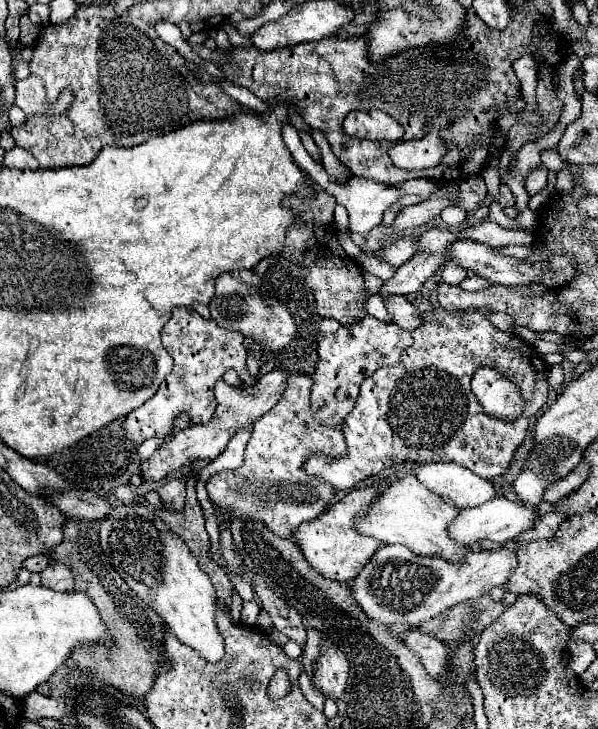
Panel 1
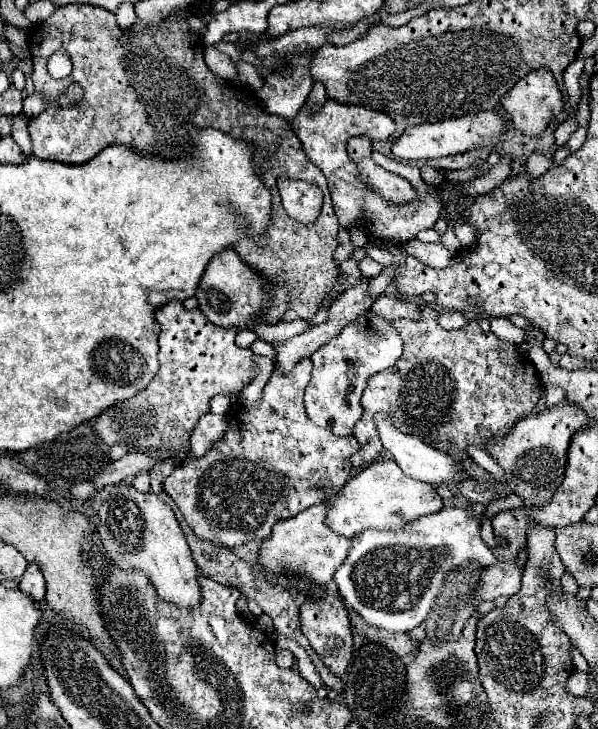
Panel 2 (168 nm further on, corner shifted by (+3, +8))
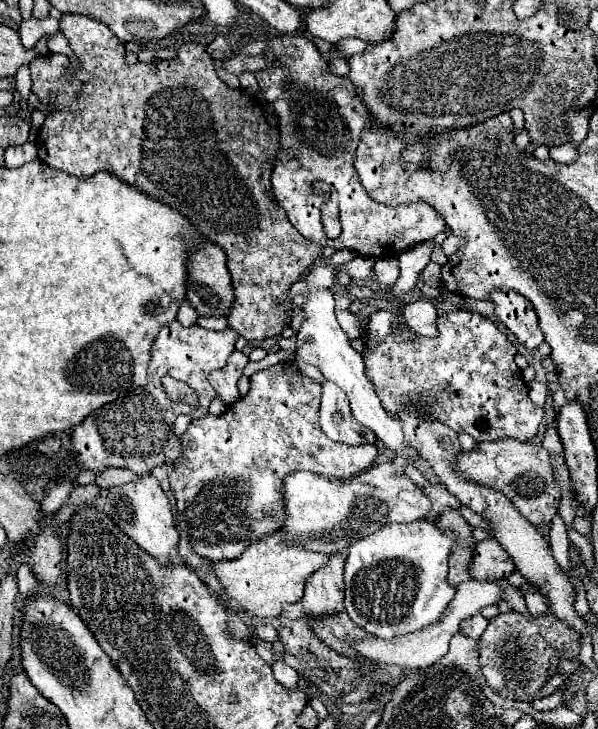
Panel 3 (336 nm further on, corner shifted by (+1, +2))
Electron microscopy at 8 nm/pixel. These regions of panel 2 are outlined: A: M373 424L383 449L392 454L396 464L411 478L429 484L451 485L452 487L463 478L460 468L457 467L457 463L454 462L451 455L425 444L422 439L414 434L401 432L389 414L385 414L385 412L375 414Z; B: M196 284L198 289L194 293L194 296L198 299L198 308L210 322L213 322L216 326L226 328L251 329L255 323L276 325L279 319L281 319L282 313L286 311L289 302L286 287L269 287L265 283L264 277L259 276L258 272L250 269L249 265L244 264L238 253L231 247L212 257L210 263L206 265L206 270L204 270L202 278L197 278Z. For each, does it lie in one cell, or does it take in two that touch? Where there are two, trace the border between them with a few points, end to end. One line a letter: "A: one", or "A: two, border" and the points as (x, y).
A: one
B: one

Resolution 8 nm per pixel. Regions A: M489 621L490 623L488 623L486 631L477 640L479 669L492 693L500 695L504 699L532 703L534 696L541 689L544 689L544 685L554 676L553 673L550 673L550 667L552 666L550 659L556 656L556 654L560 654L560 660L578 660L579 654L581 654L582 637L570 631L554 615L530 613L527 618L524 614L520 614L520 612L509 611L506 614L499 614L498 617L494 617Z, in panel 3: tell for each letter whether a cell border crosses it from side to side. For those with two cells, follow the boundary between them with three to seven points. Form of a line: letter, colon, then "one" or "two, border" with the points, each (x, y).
A: one

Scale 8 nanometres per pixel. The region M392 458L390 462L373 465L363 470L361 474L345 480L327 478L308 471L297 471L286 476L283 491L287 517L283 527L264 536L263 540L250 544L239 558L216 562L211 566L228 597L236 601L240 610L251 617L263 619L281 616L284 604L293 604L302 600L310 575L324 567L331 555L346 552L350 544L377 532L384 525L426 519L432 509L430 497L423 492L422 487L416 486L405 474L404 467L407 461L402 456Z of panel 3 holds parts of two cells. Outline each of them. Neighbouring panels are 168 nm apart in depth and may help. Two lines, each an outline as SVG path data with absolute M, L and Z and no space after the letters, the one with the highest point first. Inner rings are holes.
M402 456L392 458L390 462L373 465L371 468L363 470L361 474L356 474L345 480L327 478L308 471L297 471L286 476L283 482L283 491L287 517L281 531L285 531L287 543L316 552L325 552L329 555L342 554L346 552L350 544L377 532L384 525L426 519L432 509L430 497L423 492L422 487L416 486L405 474L404 467L407 461Z
M281 529L257 540L233 560L213 563L213 572L218 576L222 587L232 601L239 604L240 610L251 617L274 618L281 616L284 604L293 604L304 597L307 580L312 573L324 567L331 555L325 552L299 547L287 543L285 531Z

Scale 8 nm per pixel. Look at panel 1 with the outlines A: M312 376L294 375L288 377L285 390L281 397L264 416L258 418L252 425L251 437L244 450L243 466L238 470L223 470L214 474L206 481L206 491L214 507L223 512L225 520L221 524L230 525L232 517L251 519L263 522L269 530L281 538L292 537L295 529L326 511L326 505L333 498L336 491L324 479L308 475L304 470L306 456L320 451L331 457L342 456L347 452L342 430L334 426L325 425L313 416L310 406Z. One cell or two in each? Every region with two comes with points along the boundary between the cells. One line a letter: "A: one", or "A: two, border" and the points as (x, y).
A: one

